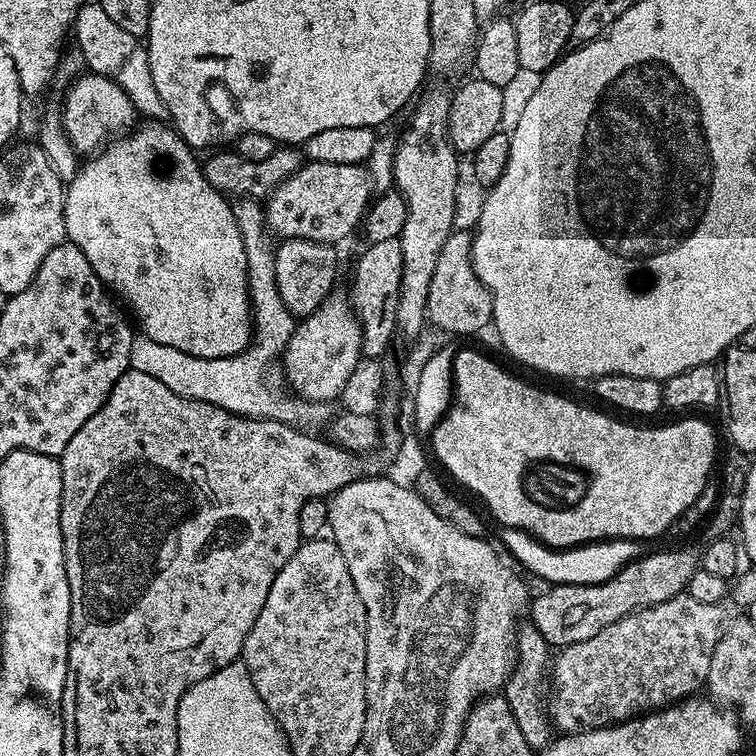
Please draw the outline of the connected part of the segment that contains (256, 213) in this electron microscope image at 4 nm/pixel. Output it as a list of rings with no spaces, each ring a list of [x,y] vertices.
[[[236,198],[231,201],[234,210],[234,222],[238,222],[238,230],[242,234],[242,246],[246,246],[246,270],[248,273],[248,296],[252,300],[252,342],[245,352],[237,356],[227,356],[217,360],[199,360],[182,350],[174,350],[174,346],[162,346],[162,342],[154,342],[147,338],[136,338],[132,341],[132,353],[130,354],[130,367],[134,370],[142,370],[142,374],[150,374],[150,378],[158,378],[162,386],[170,386],[174,394],[185,396],[191,400],[201,400],[207,404],[218,406],[227,412],[233,412],[235,416],[252,416],[255,420],[277,420],[291,428],[301,430],[316,430],[319,424],[327,425],[330,420],[327,403],[313,403],[303,400],[293,394],[286,387],[286,379],[283,371],[272,363],[283,357],[286,346],[294,334],[298,320],[292,316],[282,302],[278,294],[277,279],[274,276],[275,254],[274,240],[266,227],[266,208],[263,203],[251,198]]]

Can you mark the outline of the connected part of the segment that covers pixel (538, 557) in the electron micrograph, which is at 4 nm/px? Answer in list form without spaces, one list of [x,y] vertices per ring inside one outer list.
[[[505,529],[504,544],[507,550],[528,570],[546,580],[548,584],[594,585],[608,581],[637,559],[641,545],[632,540],[595,541],[570,549],[552,549],[520,529]]]

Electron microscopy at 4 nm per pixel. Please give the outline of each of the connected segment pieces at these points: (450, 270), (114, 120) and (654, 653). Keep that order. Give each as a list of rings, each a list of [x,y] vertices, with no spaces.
[[[453,230],[442,246],[442,254],[438,254],[438,262],[430,278],[427,323],[456,336],[472,336],[484,327],[487,329],[491,322],[492,295],[472,269],[472,232]]]
[[[95,74],[83,75],[73,82],[72,89],[65,94],[64,109],[59,109],[58,115],[64,124],[64,133],[68,136],[73,151],[77,154],[95,154],[113,138],[125,135],[137,123],[136,104],[128,97],[127,90],[116,78]]]
[[[681,594],[666,602],[658,602],[649,608],[640,608],[637,612],[610,622],[606,630],[598,630],[594,638],[586,642],[574,642],[566,646],[555,657],[550,668],[550,684],[556,687],[556,693],[550,696],[550,719],[561,733],[598,730],[608,724],[621,724],[623,720],[633,720],[645,712],[655,712],[697,695],[705,687],[710,674],[710,658],[714,646],[718,646],[724,633],[726,619],[724,612],[708,600],[699,600],[696,596]]]

